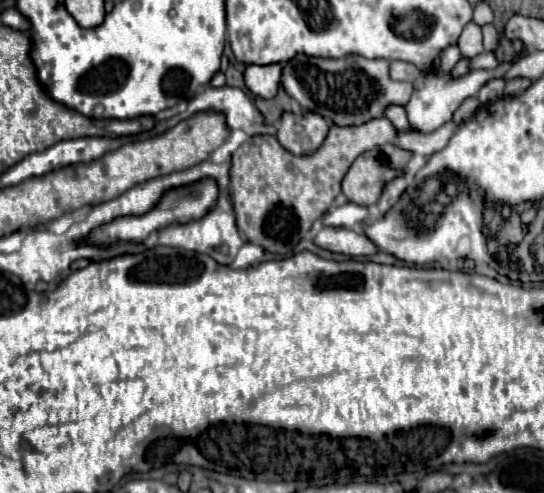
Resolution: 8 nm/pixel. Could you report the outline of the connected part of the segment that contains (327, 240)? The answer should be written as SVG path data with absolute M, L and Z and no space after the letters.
M342 227L320 229L314 243L322 249L328 249L334 253L344 253L348 257L368 257L378 251L376 245L364 233L356 233L356 231L342 229Z

